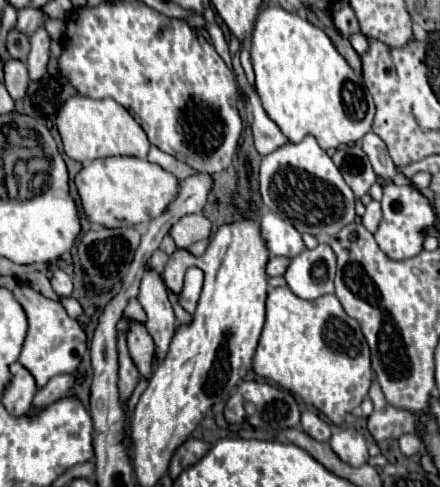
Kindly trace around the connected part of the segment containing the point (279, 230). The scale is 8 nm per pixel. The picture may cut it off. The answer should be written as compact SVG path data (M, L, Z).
M264 213L260 217L260 235L272 257L282 255L286 259L292 259L304 249L304 241L300 233L292 227L292 223L282 221L274 213Z

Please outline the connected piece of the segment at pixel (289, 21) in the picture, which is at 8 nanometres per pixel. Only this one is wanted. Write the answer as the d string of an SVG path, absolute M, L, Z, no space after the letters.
M282 7L262 9L254 23L250 57L256 73L254 87L260 95L262 107L268 117L280 127L280 131L288 137L290 143L300 143L304 135L312 135L316 137L322 149L330 149L342 143L360 141L370 131L374 119L374 101L370 91L364 87L362 75L358 75L346 63L346 59L332 45L330 37L304 17Z

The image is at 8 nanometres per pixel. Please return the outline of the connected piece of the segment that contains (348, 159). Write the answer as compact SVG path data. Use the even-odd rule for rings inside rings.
M346 145L340 147L334 155L332 161L340 169L344 181L348 187L354 191L356 197L362 197L368 193L368 189L376 183L376 175L372 171L372 165L368 157L364 155L362 147L358 145Z

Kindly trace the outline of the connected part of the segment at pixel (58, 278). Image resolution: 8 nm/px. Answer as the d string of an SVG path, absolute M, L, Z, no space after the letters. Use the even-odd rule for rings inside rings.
M54 269L50 283L52 283L52 289L54 289L60 297L68 297L68 295L72 293L72 279L70 279L70 275L66 275L62 269Z

